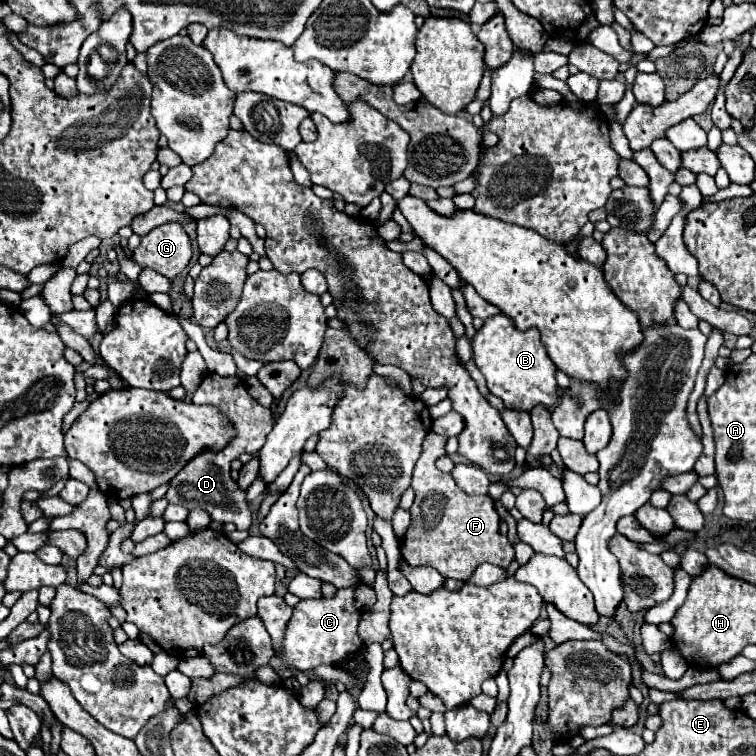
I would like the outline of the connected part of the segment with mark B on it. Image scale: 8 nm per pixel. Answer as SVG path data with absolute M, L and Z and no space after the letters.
M502 313L484 321L484 327L476 331L472 341L474 361L486 377L488 391L500 397L506 409L530 413L536 405L552 409L558 405L556 365L548 357L538 329L518 331L514 321Z

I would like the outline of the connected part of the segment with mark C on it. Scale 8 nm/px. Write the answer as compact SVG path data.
M356 587L338 591L334 599L316 599L316 601L300 601L294 607L294 615L288 623L284 653L280 653L282 661L290 669L310 671L318 665L338 665L350 653L362 649L362 641L358 637L358 621L360 611L354 607L354 591Z

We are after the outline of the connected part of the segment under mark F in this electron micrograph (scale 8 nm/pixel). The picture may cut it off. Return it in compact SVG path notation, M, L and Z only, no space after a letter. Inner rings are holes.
M428 433L422 443L422 455L414 467L412 489L416 491L416 499L410 509L412 523L400 541L402 559L412 567L434 567L442 577L452 577L458 581L468 581L480 563L492 563L492 565L506 569L514 561L514 549L512 549L508 537L500 535L500 517L494 509L494 501L490 499L490 495L464 493L454 483L450 473L442 473L436 467L436 459L444 457L444 453L446 453L446 437L442 437L438 433Z

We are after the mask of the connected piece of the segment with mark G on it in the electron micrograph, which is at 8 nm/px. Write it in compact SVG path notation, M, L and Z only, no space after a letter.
M164 223L142 237L132 257L140 267L150 267L174 279L190 263L190 237L180 223Z

